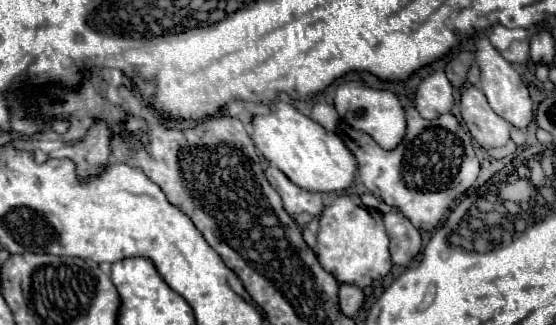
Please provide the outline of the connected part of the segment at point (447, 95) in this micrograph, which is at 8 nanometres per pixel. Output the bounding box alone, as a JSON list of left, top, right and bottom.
[416,72,454,120]

